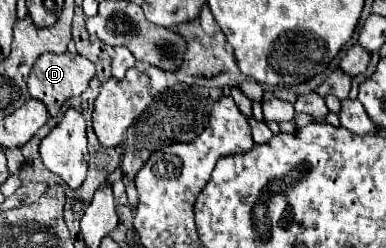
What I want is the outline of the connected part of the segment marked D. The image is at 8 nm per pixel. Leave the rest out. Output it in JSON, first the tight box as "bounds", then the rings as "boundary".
{"bounds":[29,52,95,118],"boundary":[[[71,52],[43,54],[41,58],[37,58],[29,74],[29,96],[43,102],[49,110],[49,116],[55,118],[65,100],[69,100],[71,96],[81,96],[87,90],[93,74],[95,74],[95,66],[87,58],[81,58],[79,54],[71,54]]]}

